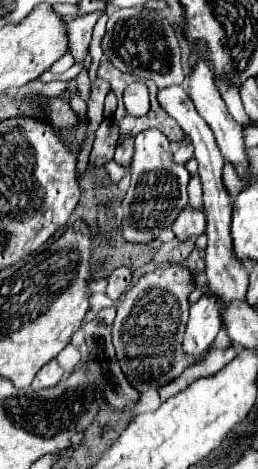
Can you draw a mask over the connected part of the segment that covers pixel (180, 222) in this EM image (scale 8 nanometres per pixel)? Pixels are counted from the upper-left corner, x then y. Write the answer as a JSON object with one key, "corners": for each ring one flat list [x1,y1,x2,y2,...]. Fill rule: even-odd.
{"corners":[[185,207,179,215,179,219,173,223,173,233,179,241,187,241,193,237,199,237,205,233,205,215,203,211]]}

